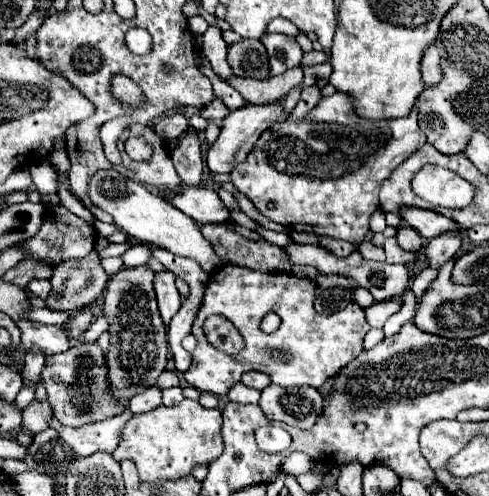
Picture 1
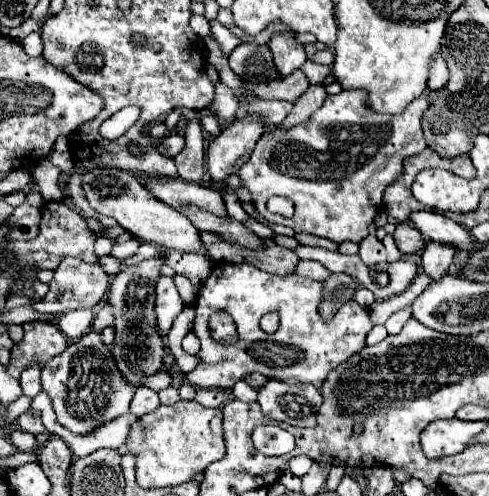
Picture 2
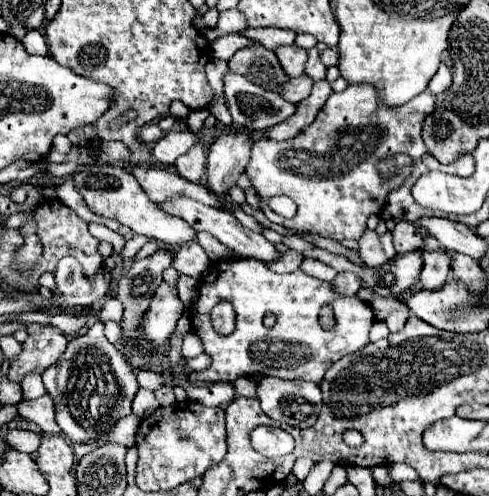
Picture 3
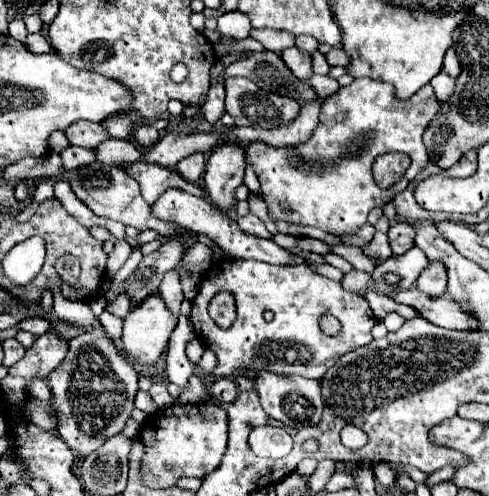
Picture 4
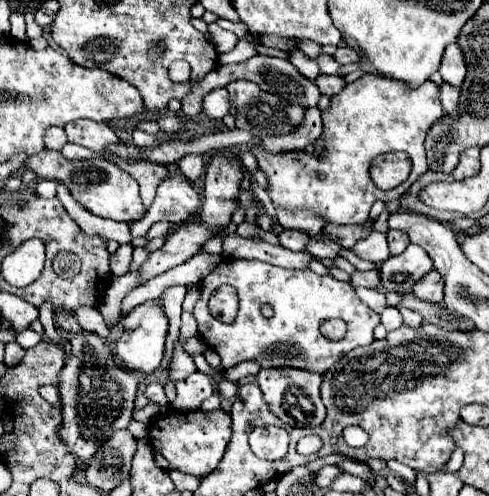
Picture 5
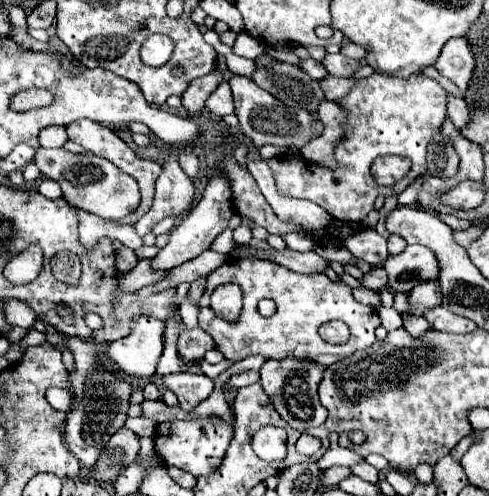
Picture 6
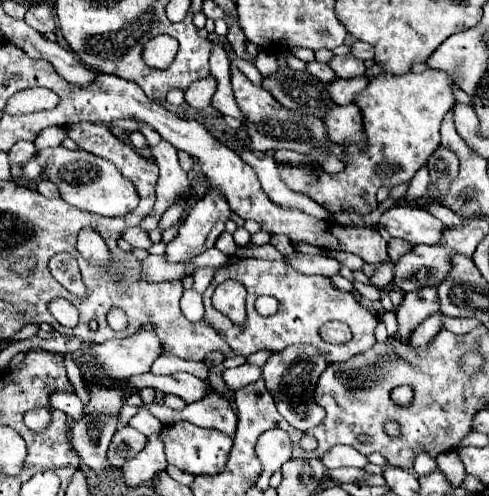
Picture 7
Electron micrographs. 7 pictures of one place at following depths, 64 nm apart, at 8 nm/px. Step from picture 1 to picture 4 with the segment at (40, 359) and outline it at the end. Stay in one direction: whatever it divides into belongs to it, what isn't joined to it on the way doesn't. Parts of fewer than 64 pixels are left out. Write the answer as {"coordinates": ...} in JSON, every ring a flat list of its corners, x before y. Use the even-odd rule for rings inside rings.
{"coordinates":[[32,380,32,384,28,384,28,392,32,392,32,396,36,396,38,400,52,400,50,388,44,380]]}

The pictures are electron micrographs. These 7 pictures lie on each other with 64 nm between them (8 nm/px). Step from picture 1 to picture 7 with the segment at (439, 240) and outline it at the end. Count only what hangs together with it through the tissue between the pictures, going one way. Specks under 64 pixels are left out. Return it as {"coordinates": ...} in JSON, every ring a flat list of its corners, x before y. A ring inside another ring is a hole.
{"coordinates":[[420,288,418,292,408,292,404,296,402,306,396,310,398,316,398,336,400,340,408,340,410,332,428,316,436,314,440,310,438,300,438,288]]}

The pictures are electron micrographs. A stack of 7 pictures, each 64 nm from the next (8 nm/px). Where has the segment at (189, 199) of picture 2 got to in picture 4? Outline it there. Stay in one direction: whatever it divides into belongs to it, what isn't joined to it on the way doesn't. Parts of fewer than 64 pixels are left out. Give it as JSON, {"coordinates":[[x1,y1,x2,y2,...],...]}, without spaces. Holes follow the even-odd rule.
{"coordinates":[[134,162,130,166,126,166,126,172,138,180,140,184,140,190,142,190,142,196,146,200,150,200,150,204,154,204,162,192,166,192,168,188,180,188,180,190,188,190,192,192,194,196,200,196,204,198,206,192,192,184,192,182,186,182,178,172,174,170,168,170,164,166,158,166,158,164,150,164,150,162]]}

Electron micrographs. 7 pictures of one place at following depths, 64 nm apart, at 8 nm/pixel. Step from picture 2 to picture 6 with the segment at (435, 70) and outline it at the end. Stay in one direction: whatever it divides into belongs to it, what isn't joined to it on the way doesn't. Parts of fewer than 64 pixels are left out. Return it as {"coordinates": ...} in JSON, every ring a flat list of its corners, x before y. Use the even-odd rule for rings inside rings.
{"coordinates":[[448,94,448,104,446,104,446,108,448,108,448,118,452,120,452,124,454,124,458,130,468,124,470,112,468,112,468,108,466,108,466,102,464,102,460,96]]}

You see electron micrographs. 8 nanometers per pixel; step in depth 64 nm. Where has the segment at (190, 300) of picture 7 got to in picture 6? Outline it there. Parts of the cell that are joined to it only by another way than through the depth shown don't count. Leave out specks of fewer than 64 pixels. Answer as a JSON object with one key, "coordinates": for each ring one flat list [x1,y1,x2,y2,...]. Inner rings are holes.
{"coordinates":[[184,298,184,302,180,304,180,316,186,328,196,328,198,326,198,306,192,304,188,298]]}

